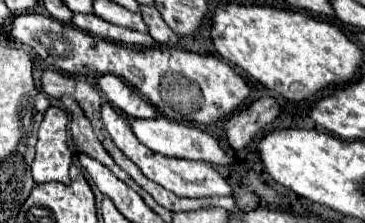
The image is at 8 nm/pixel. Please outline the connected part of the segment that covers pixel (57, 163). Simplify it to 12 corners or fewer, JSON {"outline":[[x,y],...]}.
{"outline":[[51,106],[39,126],[35,184],[69,184],[69,116]]}

